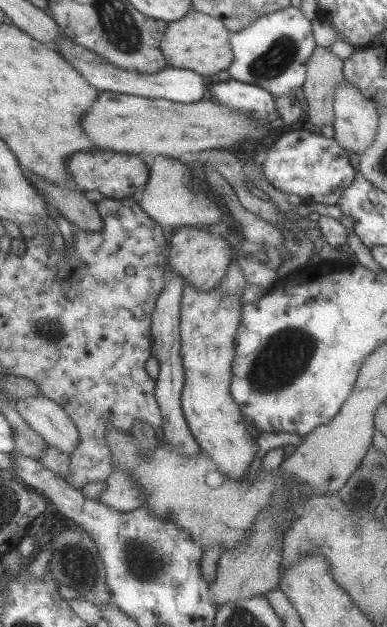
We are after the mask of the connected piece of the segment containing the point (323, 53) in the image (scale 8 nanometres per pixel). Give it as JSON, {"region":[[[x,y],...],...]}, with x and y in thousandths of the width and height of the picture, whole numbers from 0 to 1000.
{"region":[[[817,72],[791,99],[788,129],[783,131],[786,159],[791,169],[783,169],[786,179],[804,195],[804,207],[819,215],[827,214],[827,203],[835,198],[853,199],[860,190],[860,159],[863,142],[871,134],[886,131],[886,96],[863,89],[850,81],[850,75]]]}

